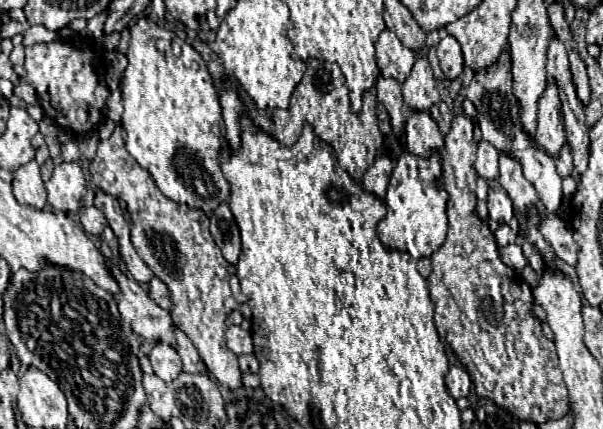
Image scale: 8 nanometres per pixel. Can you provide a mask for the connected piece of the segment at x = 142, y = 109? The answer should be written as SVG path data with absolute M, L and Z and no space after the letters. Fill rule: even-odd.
M141 17L137 23L129 27L131 41L127 51L127 69L121 79L121 105L123 117L121 125L127 131L127 151L135 157L135 161L151 173L157 187L165 197L185 203L195 209L203 209L205 215L211 215L221 201L229 199L229 183L221 173L219 153L223 147L223 121L221 121L221 105L219 93L209 75L207 63L203 57L179 39L175 33L151 21L151 17ZM179 155L185 155L185 165L177 161Z

